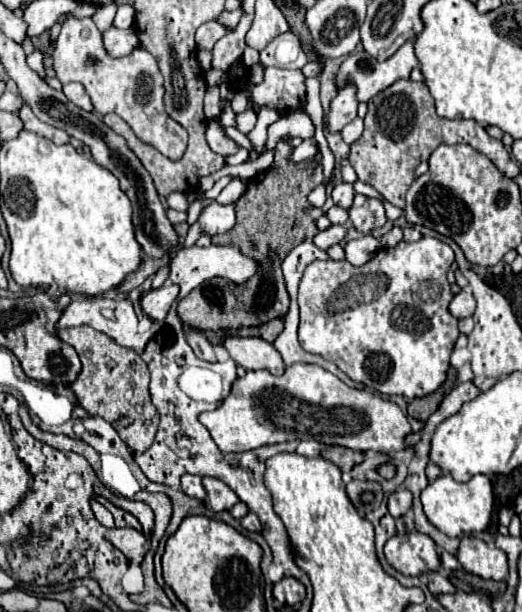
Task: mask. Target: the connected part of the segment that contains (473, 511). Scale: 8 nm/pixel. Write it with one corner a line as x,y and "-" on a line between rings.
443,473
439,479
427,485
421,493
423,509
427,519
449,537
463,537
471,533
485,531
493,515
493,487
485,475
475,475
467,483
457,483
449,473

